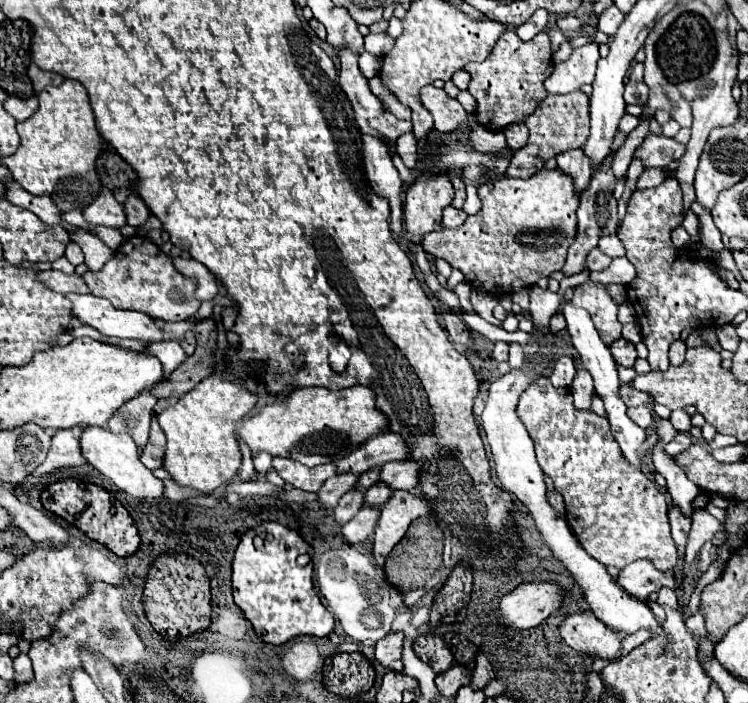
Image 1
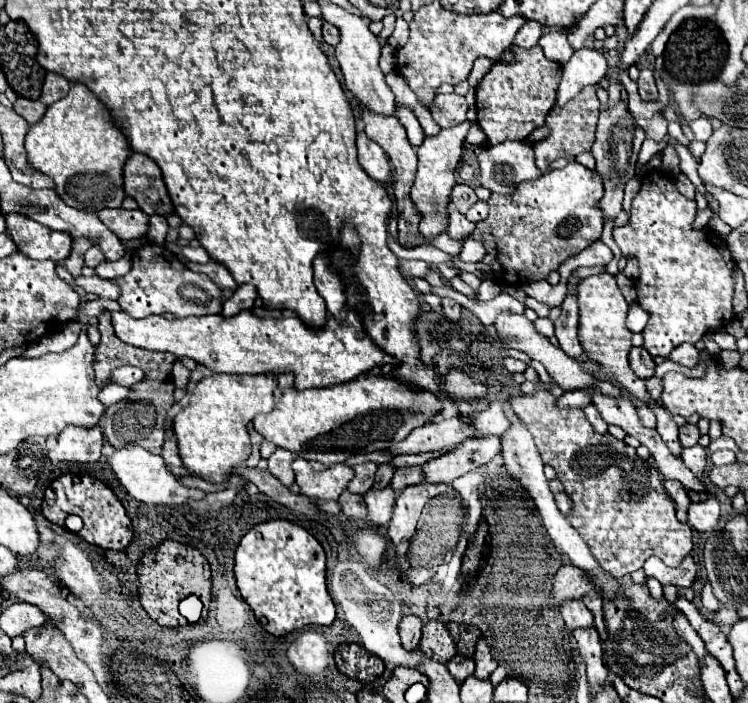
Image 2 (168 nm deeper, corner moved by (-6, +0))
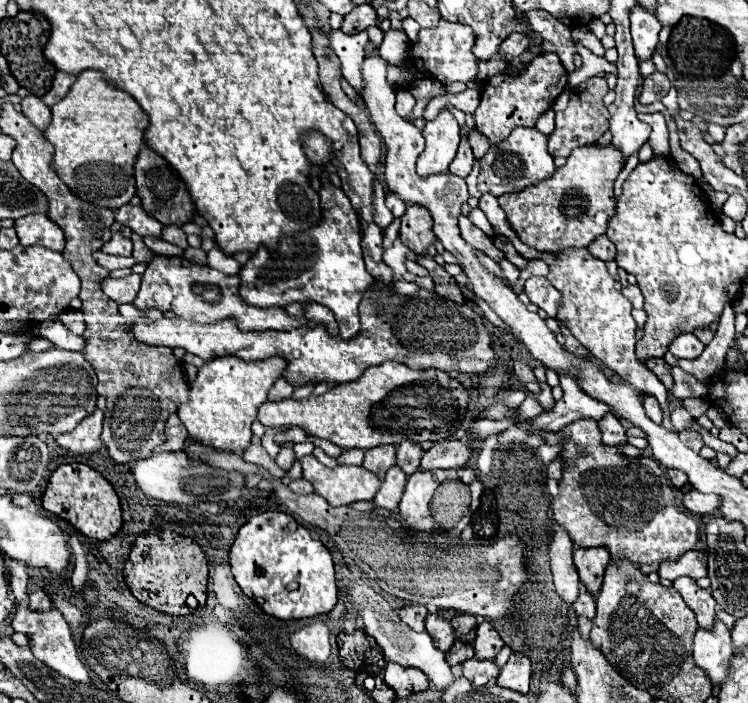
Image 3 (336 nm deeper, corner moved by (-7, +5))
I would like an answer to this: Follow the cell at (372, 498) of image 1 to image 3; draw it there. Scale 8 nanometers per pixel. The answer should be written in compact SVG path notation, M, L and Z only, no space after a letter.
M443 440L435 442L431 450L421 458L421 470L437 470L437 468L461 468L469 462L473 454L473 446L463 440Z

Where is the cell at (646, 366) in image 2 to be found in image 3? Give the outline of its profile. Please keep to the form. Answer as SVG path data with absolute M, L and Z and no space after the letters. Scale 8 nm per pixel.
M653 358L653 360L647 360L647 362L645 362L645 366L647 366L649 370L653 370L653 372L659 376L659 380L667 386L667 390L671 390L671 388L673 388L671 366L669 366L663 358Z

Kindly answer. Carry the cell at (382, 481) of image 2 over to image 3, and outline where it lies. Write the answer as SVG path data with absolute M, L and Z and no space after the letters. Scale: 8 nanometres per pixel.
M403 440L397 446L397 466L403 468L403 472L407 472L411 476L419 468L419 462L421 462L423 454L425 454L425 448L421 444Z

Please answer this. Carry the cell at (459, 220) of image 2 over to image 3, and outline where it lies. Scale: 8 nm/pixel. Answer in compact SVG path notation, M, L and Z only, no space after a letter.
M461 216L461 218L459 218L459 228L461 228L461 236L463 236L473 248L481 250L485 256L489 256L489 258L493 258L493 260L497 260L497 262L499 262L501 258L505 258L503 252L493 246L493 240L487 238L467 216Z

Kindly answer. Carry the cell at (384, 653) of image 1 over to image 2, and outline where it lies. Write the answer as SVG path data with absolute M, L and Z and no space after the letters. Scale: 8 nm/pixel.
M414 615L402 617L400 621L400 643L406 651L418 649L418 641L422 637L422 621Z

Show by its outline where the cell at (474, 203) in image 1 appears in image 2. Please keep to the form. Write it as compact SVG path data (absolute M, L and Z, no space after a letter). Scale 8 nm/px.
M476 201L476 203L468 209L468 213L466 213L466 217L468 217L470 221L474 221L474 223L482 221L486 215L488 215L488 203L486 203L486 201Z

